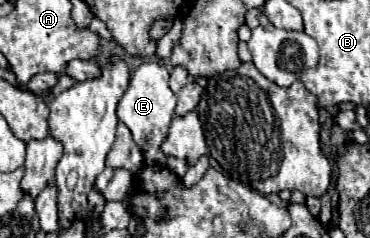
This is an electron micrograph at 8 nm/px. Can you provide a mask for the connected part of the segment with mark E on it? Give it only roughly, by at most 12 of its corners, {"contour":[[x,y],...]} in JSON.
{"contour":[[142,63],[116,107],[146,165],[160,151],[174,115],[170,73]]}

